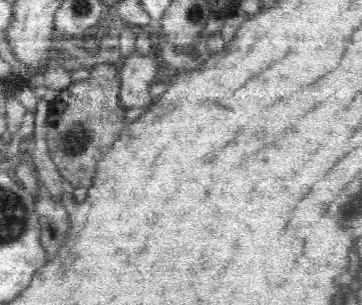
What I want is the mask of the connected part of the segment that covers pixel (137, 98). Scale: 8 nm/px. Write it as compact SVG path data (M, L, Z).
M132 53L124 58L123 65L119 65L122 78L121 103L125 108L149 107L154 99L148 93L156 77L158 63L154 58L148 59L144 55Z

